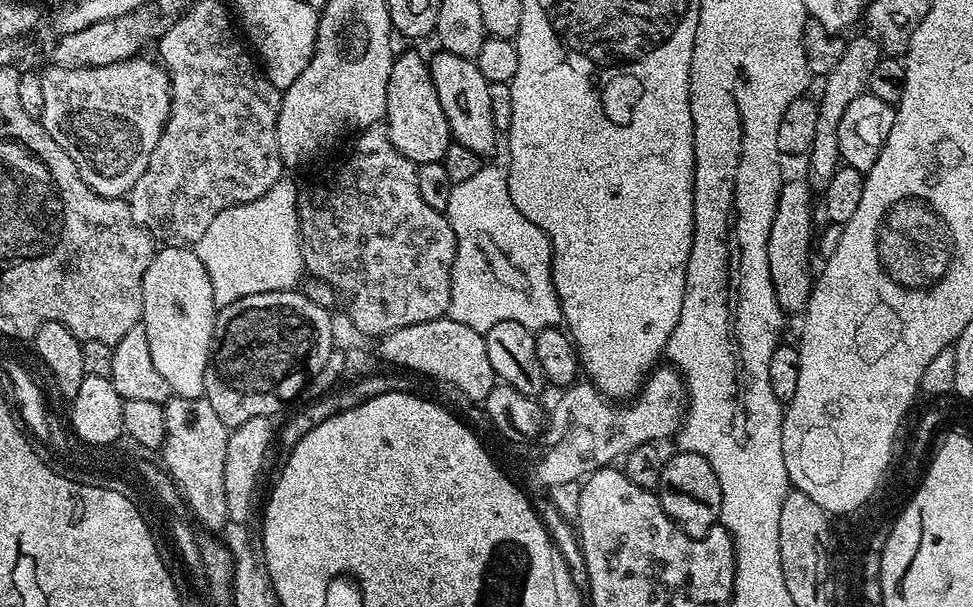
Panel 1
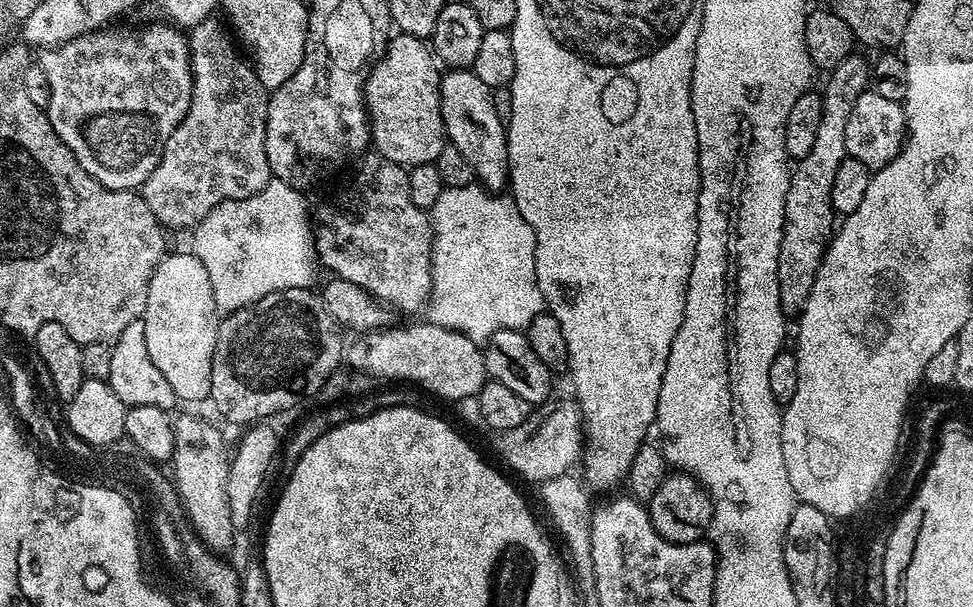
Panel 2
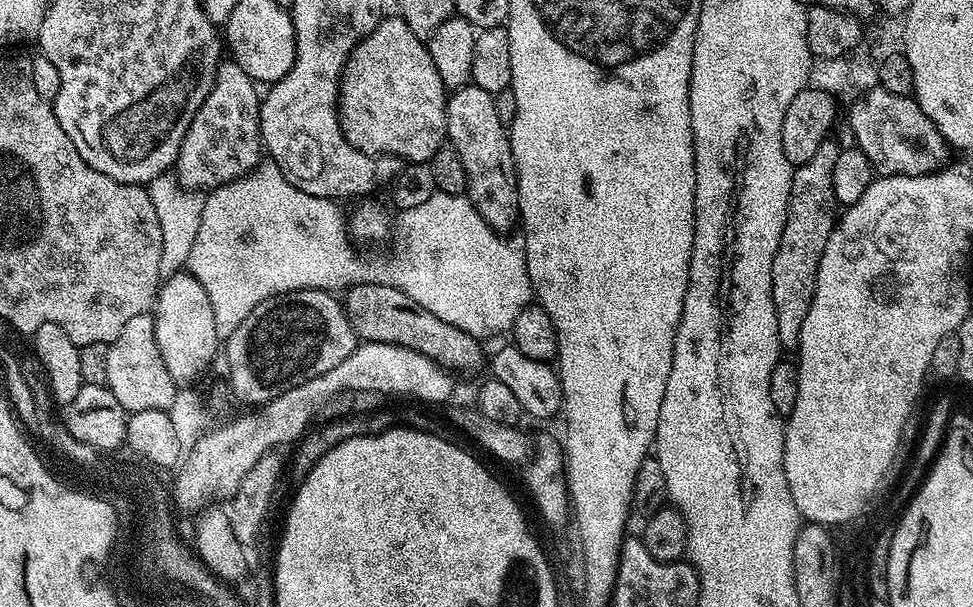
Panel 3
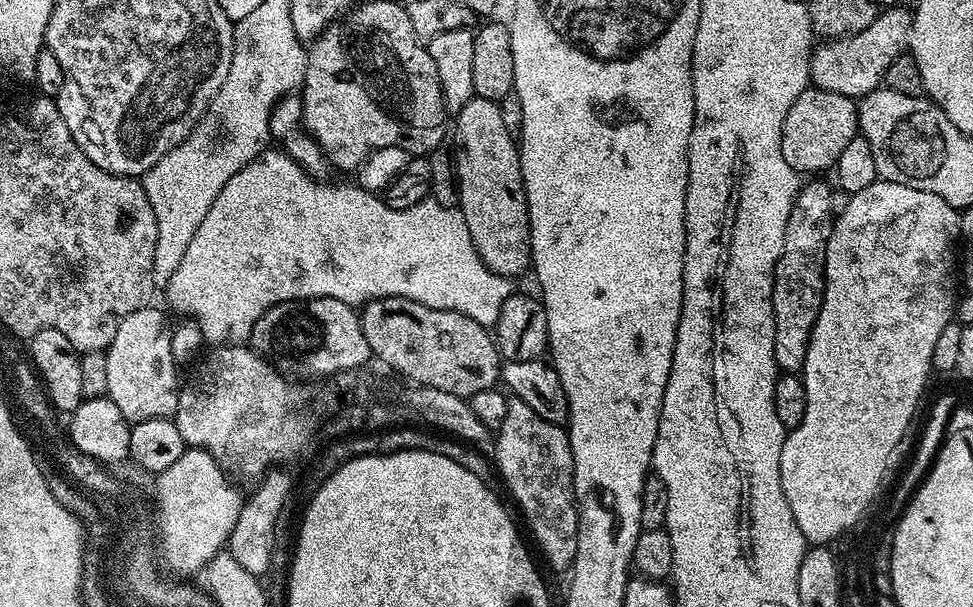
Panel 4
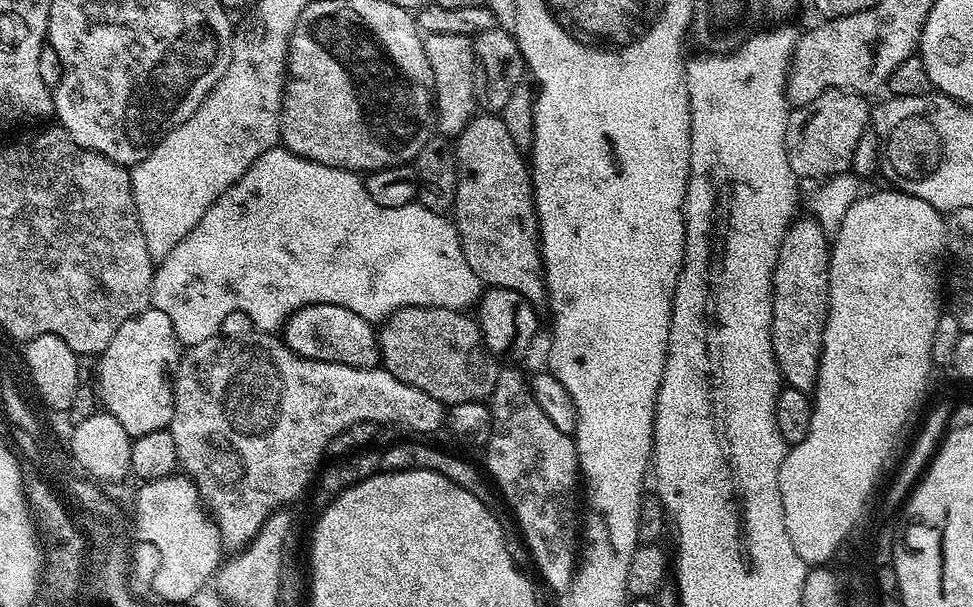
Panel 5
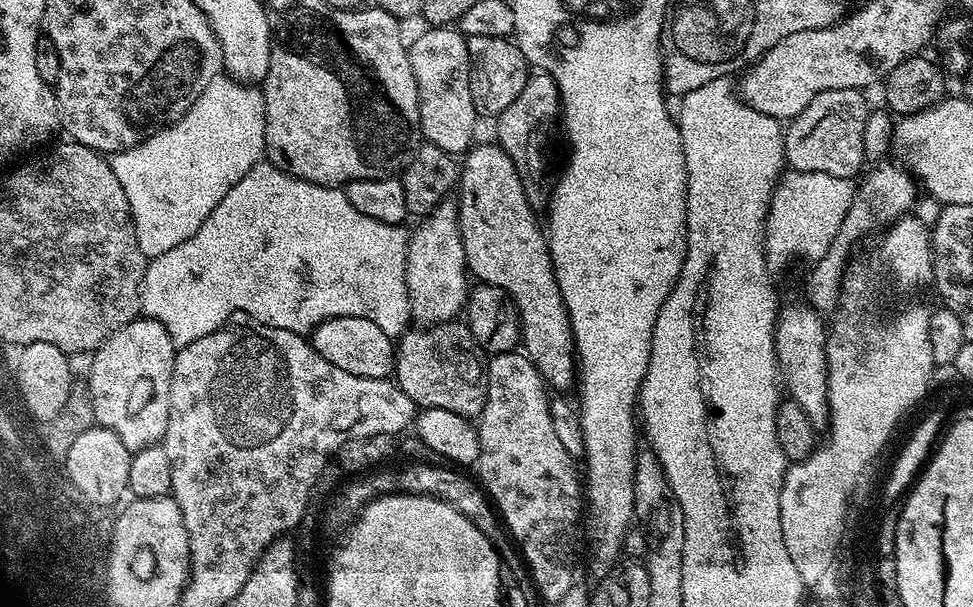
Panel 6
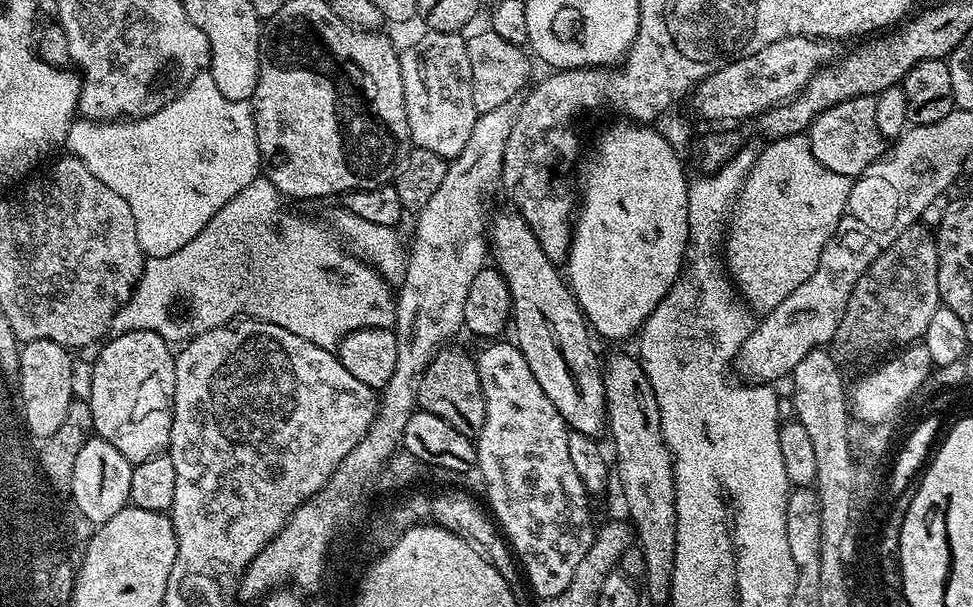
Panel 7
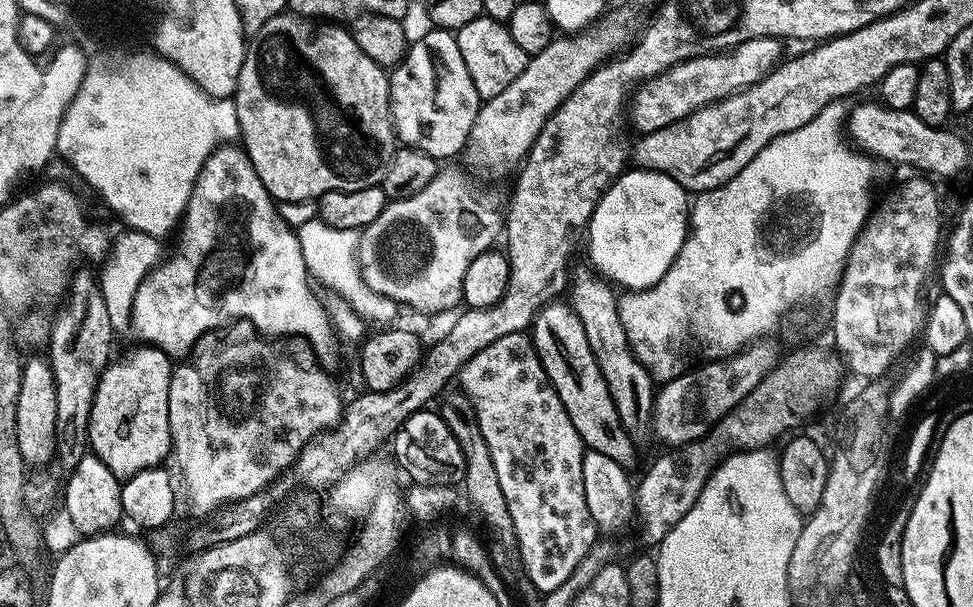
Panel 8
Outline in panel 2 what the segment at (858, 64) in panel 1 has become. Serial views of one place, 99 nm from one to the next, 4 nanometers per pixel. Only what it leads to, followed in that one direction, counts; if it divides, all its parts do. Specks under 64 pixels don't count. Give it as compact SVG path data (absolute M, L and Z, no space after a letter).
M859 54L848 56L838 66L827 73L828 81L824 84L821 95L821 122L814 134L810 154L799 157L800 164L791 169L788 189L786 190L786 210L784 211L784 237L778 250L778 298L785 317L792 318L803 312L804 303L814 286L814 278L818 274L820 264L824 261L824 249L828 247L834 235L834 213L830 202L830 186L834 186L834 174L838 166L846 158L846 118L854 110L854 102L862 98L862 94L870 88L870 64Z

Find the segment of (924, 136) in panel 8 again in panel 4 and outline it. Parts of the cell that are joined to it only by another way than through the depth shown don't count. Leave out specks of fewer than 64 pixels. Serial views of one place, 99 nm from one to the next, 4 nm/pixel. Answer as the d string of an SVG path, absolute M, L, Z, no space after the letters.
M812 86L795 99L782 128L782 158L801 176L814 176L835 167L848 142L858 134L859 111L855 99Z

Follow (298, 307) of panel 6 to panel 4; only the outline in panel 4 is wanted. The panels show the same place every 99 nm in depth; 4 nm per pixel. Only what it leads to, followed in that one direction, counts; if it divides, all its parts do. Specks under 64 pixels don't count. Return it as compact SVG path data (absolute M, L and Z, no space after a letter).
M269 147L268 151L258 154L222 190L218 190L218 198L214 198L214 206L206 210L206 218L202 218L202 226L194 230L194 238L190 238L190 246L186 246L186 254L182 254L182 263L178 270L168 279L168 304L176 312L181 312L182 317L191 318L203 339L209 345L220 346L225 342L244 342L251 337L254 322L262 313L282 302L291 300L310 301L314 298L338 298L338 302L346 302L353 306L363 306L369 300L377 300L383 296L401 296L410 298L414 302L422 302L422 306L430 306L434 310L450 310L458 314L466 314L466 318L474 318L474 322L485 326L492 326L508 296L513 295L513 281L506 276L494 274L482 262L478 250L472 245L470 230L466 230L464 216L459 207L447 208L431 198L418 202L414 206L406 206L406 210L394 210L375 192L368 192L357 183L352 184L320 184L319 179L313 178L304 171L304 167L297 160L290 159L279 147Z

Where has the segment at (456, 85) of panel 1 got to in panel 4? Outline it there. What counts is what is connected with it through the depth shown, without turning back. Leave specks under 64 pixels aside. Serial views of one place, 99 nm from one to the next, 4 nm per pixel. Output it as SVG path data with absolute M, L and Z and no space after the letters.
M473 96L460 112L455 113L456 148L454 147L454 163L456 179L460 182L460 213L464 216L466 230L470 230L472 245L478 250L482 262L494 274L517 278L529 271L532 263L532 247L530 246L530 222L528 221L528 203L524 179L520 169L520 150L514 134L506 130L506 122L502 122L502 110L499 103L481 96Z

